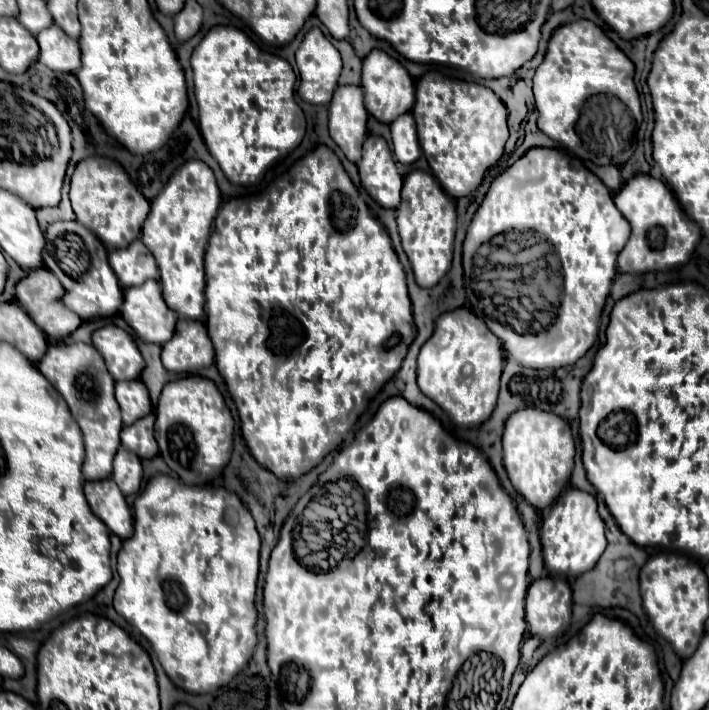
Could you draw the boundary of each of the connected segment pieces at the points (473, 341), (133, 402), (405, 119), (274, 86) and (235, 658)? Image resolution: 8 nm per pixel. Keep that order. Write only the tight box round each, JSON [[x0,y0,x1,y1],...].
[[418,308,504,428],[116,380,152,426],[390,114,422,164],[192,26,306,186],[114,474,260,694]]

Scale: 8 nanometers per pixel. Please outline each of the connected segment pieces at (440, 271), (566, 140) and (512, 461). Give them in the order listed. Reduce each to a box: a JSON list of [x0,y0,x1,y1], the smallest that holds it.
[[398,170,456,286],[534,20,642,166],[502,408,576,510]]

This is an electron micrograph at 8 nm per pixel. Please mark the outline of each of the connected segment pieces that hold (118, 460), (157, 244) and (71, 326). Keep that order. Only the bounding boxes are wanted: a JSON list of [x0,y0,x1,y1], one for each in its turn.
[[112,448,142,496],[142,160,220,320],[16,268,82,342]]

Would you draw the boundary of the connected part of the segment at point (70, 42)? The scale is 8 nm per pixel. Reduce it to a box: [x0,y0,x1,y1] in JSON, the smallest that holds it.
[38,24,80,74]

